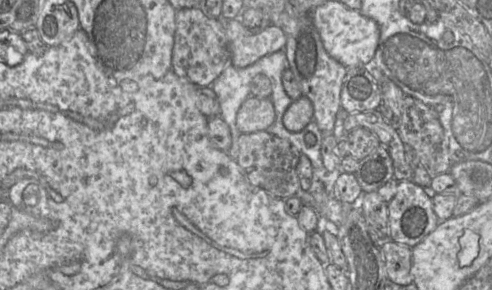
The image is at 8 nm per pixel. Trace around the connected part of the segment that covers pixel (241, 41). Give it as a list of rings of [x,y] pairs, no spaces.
[[[239,18],[223,20],[229,43],[230,62],[237,68],[254,64],[260,58],[285,50],[286,35],[273,24],[258,34],[250,33]]]

